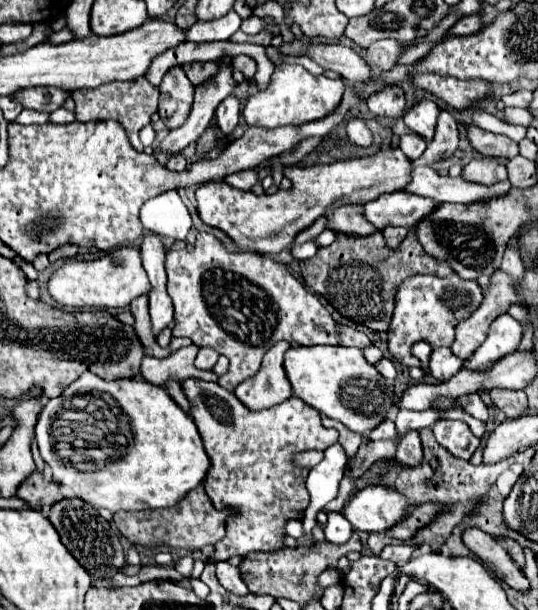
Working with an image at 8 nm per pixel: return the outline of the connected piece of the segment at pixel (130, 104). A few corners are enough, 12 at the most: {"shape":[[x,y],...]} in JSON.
{"shape":[[147,78],[71,92],[75,120],[117,120],[135,150],[157,112]]}

